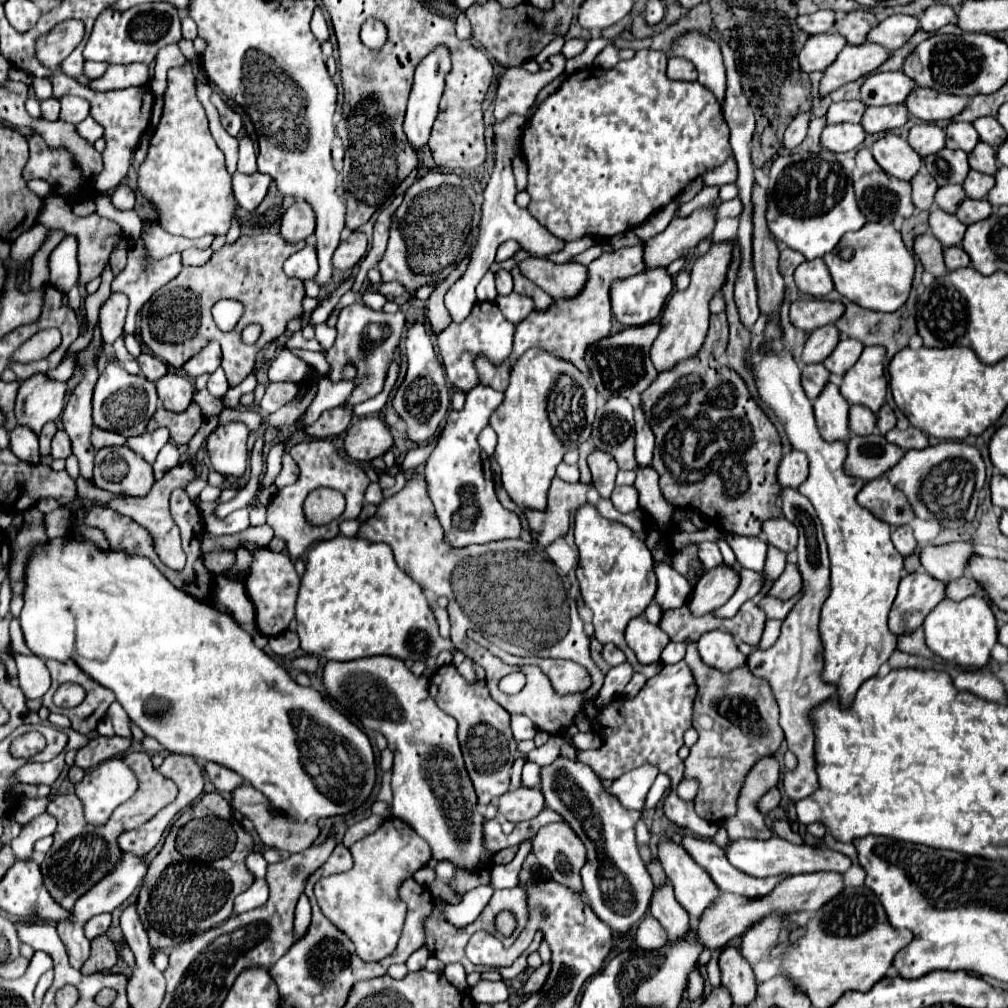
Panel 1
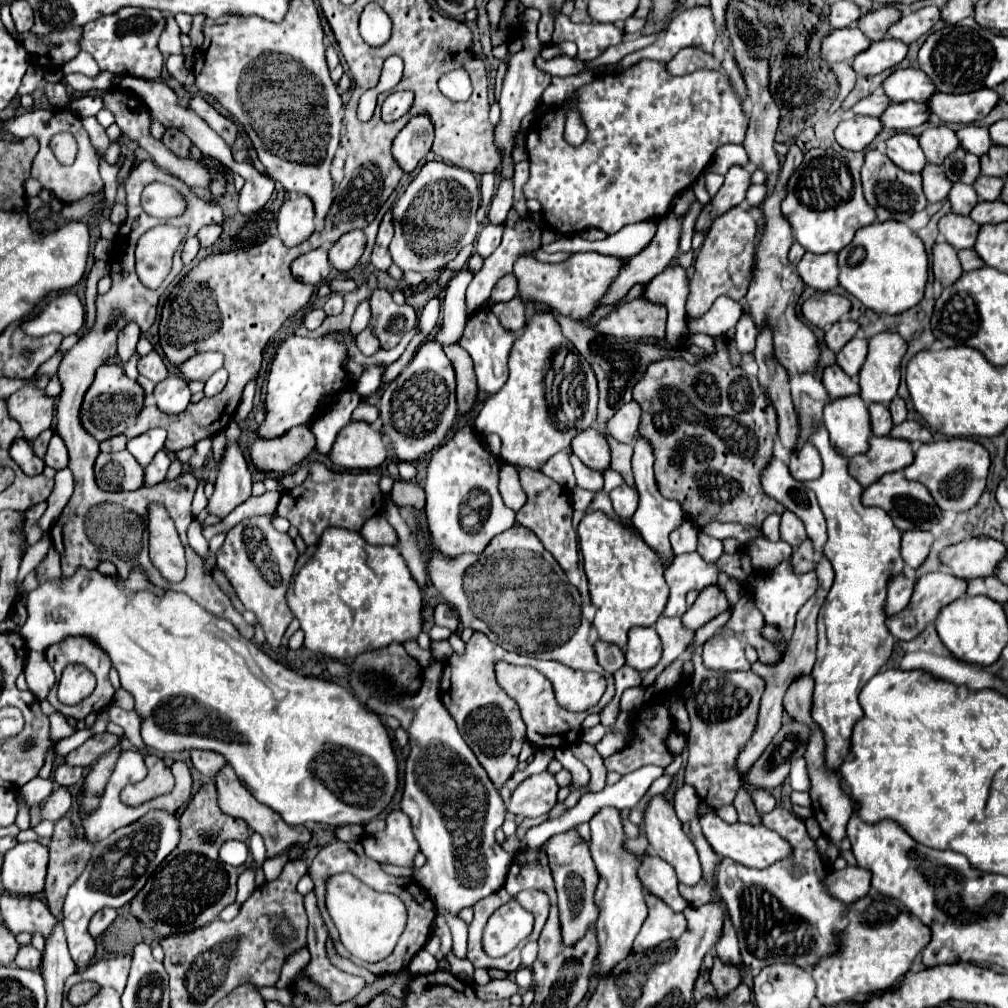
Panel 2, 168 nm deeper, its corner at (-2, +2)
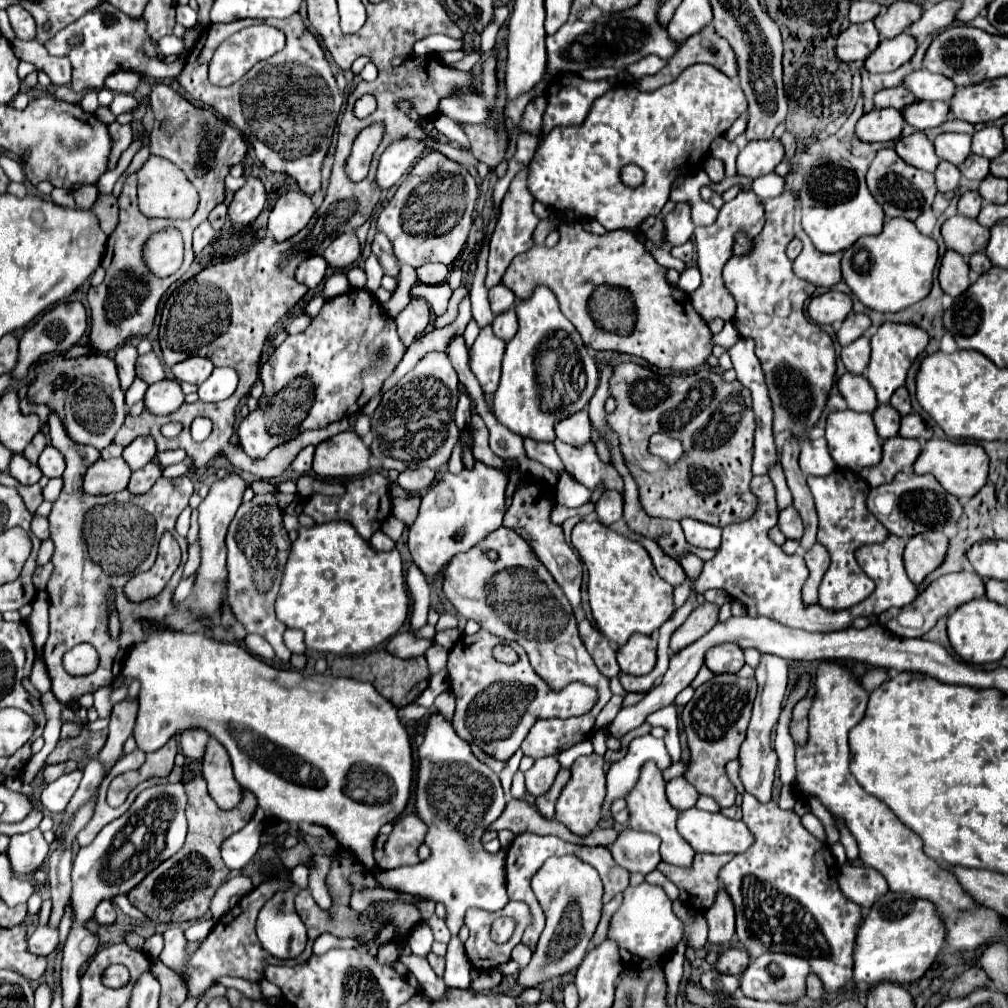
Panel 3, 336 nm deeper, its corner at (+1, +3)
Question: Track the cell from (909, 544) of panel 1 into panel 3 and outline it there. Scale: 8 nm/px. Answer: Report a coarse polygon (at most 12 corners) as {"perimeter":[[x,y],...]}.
{"perimeter":[[938,531],[912,535],[904,567],[914,583],[944,559],[948,537]]}

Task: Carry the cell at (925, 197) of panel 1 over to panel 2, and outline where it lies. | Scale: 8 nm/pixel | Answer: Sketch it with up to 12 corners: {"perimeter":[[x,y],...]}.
{"perimeter":[[943,166],[923,168],[923,190],[929,202],[947,198],[953,182]]}

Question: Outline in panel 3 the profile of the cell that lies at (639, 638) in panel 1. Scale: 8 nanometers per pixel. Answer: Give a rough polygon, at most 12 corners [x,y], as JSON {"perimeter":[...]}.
{"perimeter":[[632,635],[616,651],[622,673],[646,675],[656,665],[656,641]]}

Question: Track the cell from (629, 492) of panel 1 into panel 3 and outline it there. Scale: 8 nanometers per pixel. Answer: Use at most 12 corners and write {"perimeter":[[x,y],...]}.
{"perimeter":[[616,489],[604,491],[596,503],[604,525],[622,519],[624,499]]}

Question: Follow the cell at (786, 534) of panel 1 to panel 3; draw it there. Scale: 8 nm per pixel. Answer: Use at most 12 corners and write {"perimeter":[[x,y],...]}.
{"perimeter":[[794,507],[778,515],[786,539],[800,539],[802,519]]}

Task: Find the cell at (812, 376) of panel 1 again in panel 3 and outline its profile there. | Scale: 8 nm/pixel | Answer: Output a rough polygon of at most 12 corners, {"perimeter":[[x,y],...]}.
{"perimeter":[[844,373],[838,391],[852,411],[878,407],[872,385],[862,375]]}

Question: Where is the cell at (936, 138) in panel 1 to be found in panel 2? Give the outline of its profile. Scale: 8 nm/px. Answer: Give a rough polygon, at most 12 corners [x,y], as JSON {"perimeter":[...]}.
{"perimeter":[[947,126],[927,128],[921,148],[931,164],[959,148],[955,132]]}

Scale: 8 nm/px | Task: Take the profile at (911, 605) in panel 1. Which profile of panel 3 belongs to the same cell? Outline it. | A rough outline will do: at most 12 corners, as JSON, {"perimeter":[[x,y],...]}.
{"perimeter":[[974,571],[942,575],[908,605],[922,629],[884,623],[898,637],[920,637],[958,605],[984,597]]}

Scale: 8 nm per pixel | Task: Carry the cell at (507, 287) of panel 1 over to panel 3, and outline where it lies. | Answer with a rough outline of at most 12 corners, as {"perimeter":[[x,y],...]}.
{"perimeter":[[506,285],[490,289],[490,307],[498,315],[514,305]]}

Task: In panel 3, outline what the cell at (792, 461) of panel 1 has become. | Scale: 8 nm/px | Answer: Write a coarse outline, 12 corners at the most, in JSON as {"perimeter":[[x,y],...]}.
{"perimeter":[[824,437],[802,441],[804,475],[824,477],[836,469]]}

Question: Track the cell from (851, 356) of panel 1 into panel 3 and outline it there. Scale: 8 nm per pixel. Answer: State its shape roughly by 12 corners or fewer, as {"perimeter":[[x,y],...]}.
{"perimeter":[[858,337],[842,349],[848,373],[862,375],[870,359],[870,341]]}

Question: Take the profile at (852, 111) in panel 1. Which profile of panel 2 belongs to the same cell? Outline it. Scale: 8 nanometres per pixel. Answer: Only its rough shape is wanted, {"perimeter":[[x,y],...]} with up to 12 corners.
{"perimeter":[[879,90],[851,110],[865,116],[881,116],[891,100]]}

